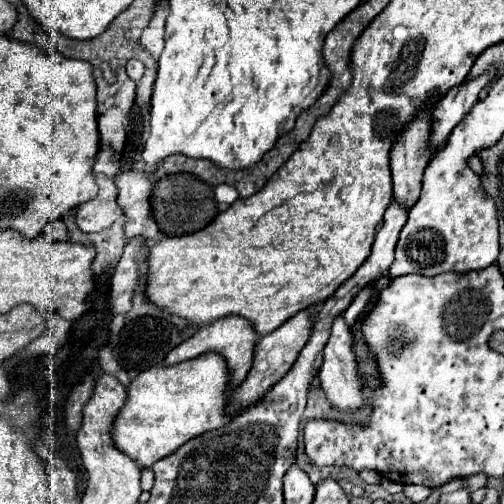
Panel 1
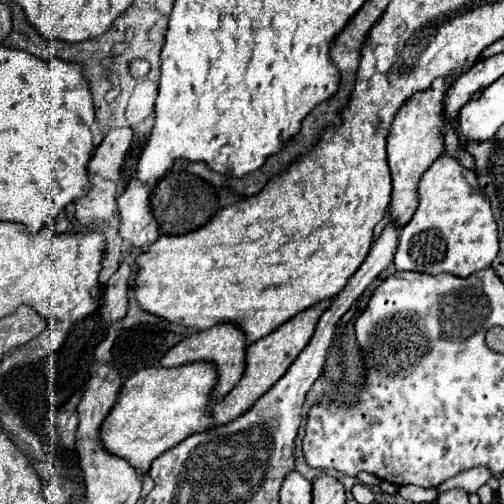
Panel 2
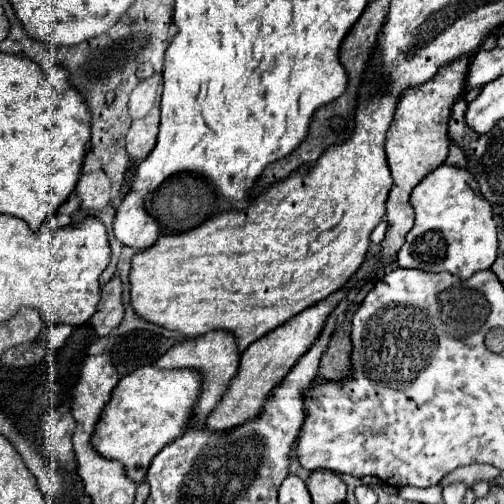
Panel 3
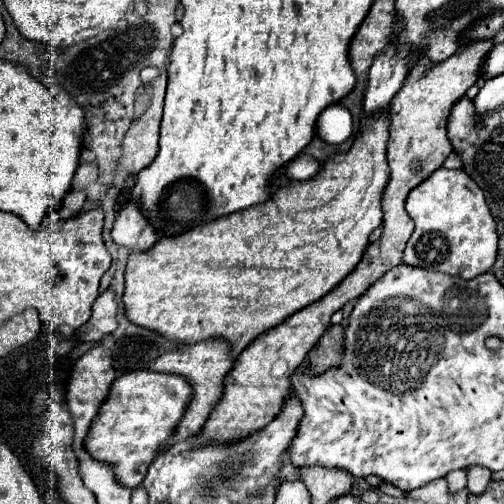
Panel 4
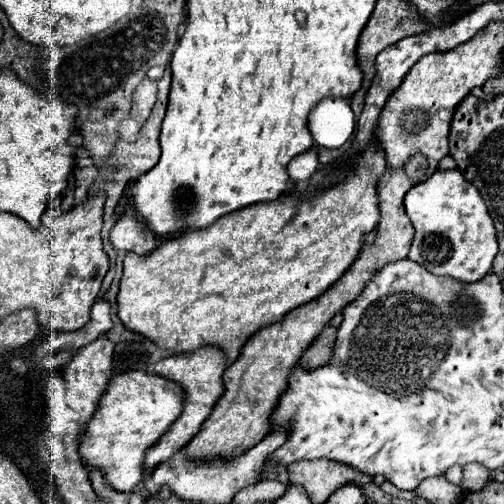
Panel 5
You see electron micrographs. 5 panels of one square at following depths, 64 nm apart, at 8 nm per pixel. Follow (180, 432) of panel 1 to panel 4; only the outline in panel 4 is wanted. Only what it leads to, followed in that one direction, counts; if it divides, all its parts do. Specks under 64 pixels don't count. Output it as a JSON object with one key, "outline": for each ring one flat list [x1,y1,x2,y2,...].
{"outline":[[134,370,122,374,112,382,110,394,102,402,100,412,92,420,88,436,84,438,86,452,114,468,118,484,136,488,142,484,148,466,158,454,162,440,168,440,188,406,190,388,180,376,158,374,152,370]]}

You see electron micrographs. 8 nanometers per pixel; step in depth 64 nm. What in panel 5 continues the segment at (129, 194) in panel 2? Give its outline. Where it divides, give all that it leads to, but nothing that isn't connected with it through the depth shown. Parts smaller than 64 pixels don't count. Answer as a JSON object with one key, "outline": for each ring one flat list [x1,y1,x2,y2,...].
{"outline":[[122,216,110,232,110,242,116,250,146,256,156,250,156,236,134,216]]}

